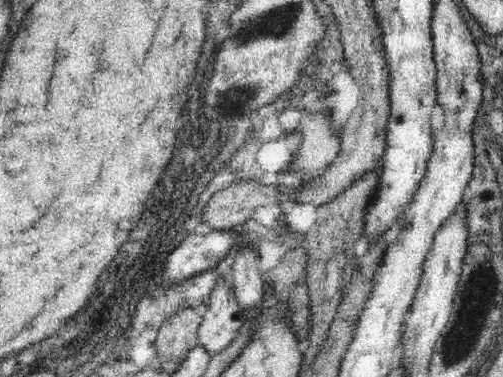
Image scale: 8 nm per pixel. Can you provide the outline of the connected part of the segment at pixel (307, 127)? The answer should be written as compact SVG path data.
M311 113L299 123L305 141L293 160L293 169L297 173L307 171L307 177L319 179L339 156L339 137L329 133L327 121L329 119L323 113Z

